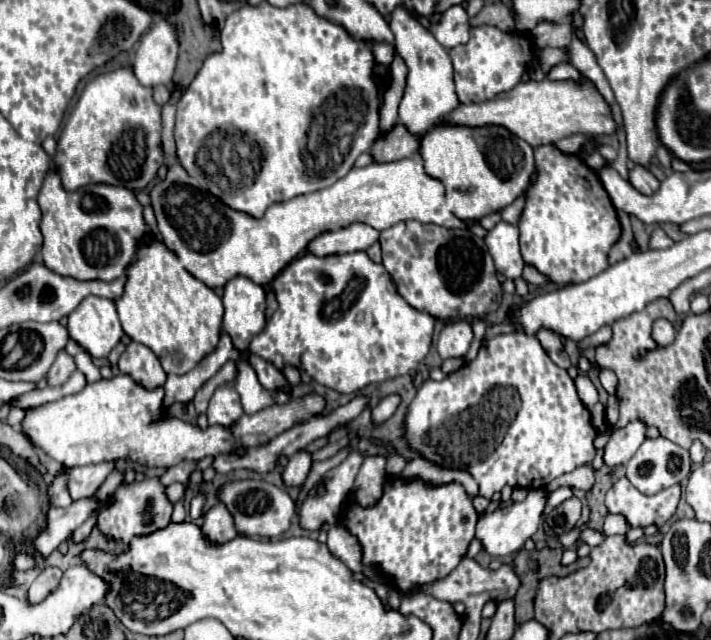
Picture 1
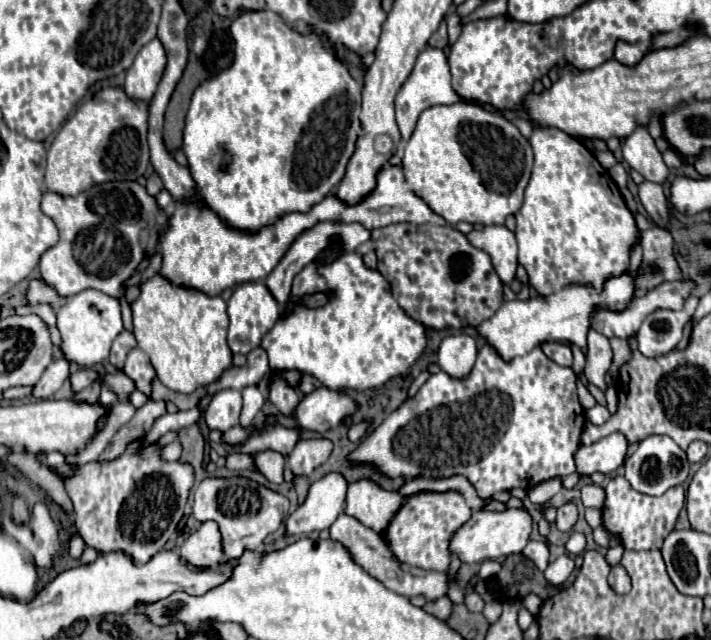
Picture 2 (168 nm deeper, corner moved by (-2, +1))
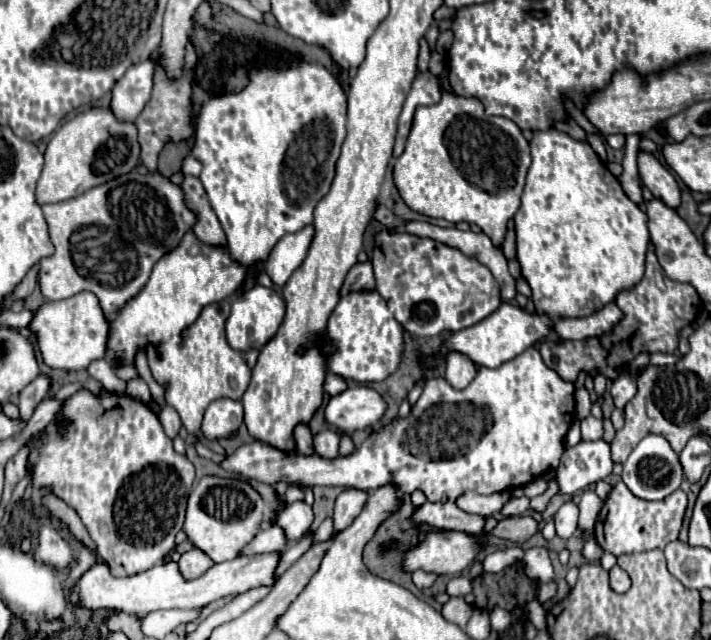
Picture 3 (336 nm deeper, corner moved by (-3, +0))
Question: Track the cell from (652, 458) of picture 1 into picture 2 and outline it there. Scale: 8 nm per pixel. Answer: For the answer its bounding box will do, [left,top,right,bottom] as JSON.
[624,435,690,495]

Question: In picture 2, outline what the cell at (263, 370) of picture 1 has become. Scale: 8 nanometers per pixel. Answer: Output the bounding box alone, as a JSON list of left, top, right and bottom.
[268,377,300,417]

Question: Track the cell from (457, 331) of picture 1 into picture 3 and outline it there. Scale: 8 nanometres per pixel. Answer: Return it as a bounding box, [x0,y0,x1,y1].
[445,350,477,390]

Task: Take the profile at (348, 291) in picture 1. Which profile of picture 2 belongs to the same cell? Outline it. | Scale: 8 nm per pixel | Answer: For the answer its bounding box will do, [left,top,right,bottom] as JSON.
[262,251,426,391]

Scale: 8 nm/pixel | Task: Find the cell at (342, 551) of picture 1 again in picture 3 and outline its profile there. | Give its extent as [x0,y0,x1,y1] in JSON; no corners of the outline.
[333,488,367,532]

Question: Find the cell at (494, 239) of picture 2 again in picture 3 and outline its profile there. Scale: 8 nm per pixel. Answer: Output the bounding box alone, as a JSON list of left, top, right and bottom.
[375,204,515,300]

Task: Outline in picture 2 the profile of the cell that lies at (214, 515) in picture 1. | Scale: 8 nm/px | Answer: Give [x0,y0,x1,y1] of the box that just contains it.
[180,521,224,567]

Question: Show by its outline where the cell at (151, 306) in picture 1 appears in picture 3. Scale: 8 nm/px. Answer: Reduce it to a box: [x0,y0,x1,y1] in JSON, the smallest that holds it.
[147,300,251,438]

